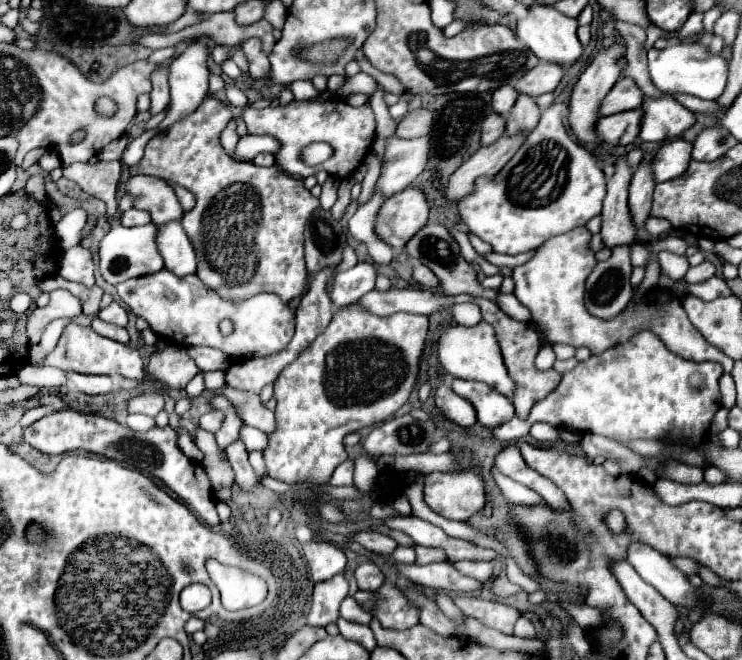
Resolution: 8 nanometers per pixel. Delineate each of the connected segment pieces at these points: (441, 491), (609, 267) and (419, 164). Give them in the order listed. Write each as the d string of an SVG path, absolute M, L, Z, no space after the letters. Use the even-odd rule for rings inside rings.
M479 468L451 474L427 474L423 492L427 506L445 518L468 521L485 504L483 481L479 474Z
M615 246L613 256L605 262L599 262L587 280L587 310L597 318L613 318L613 314L619 314L633 296L629 278L629 246Z
M397 134L389 136L387 144L385 144L385 164L383 164L381 176L375 184L375 192L381 192L385 198L389 198L397 192L405 190L423 172L427 158L429 158L429 138L427 136L415 138L415 140L403 140Z

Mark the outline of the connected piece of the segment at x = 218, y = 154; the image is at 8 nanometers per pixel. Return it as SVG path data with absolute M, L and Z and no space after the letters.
M207 106L197 110L197 114L191 114L185 122L179 122L177 126L171 126L169 130L157 132L145 146L145 154L139 164L129 167L131 176L144 174L163 178L171 184L185 186L189 192L195 194L197 204L193 210L183 214L183 228L195 248L197 254L197 276L217 290L223 298L229 300L241 300L249 298L259 292L273 292L283 298L283 302L289 302L305 290L307 284L307 268L303 260L303 228L309 218L309 214L319 206L319 200L311 196L311 192L303 186L303 180L297 180L289 174L285 174L279 166L261 168L253 162L237 164L231 160L215 132L209 132L209 118L225 114L225 118L233 118L231 110L225 106L225 112L209 110Z

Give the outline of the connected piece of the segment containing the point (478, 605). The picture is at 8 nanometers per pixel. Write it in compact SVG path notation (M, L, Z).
M453 598L453 602L463 608L467 616L477 618L485 626L497 628L503 634L513 634L513 626L521 616L514 608L503 606L502 603L483 600L480 598Z

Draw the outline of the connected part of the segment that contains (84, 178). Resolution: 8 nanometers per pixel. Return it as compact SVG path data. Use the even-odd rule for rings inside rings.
M73 162L63 168L63 176L77 182L87 194L101 198L107 204L107 220L113 222L117 214L117 184L121 178L121 162L97 162L97 164L81 164Z

